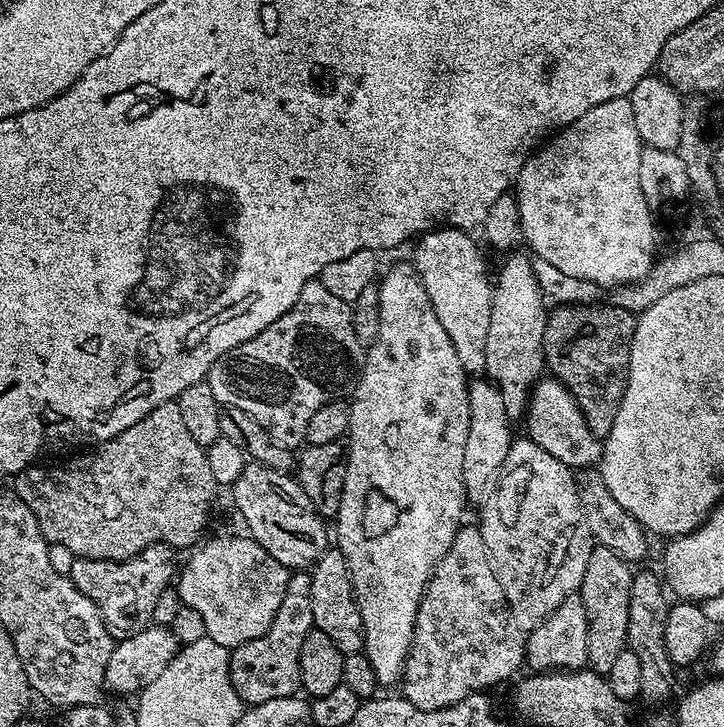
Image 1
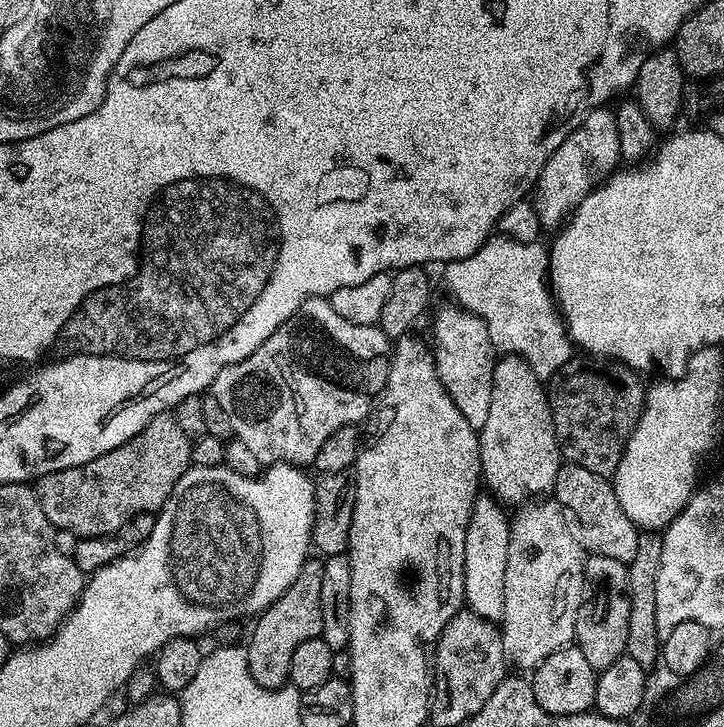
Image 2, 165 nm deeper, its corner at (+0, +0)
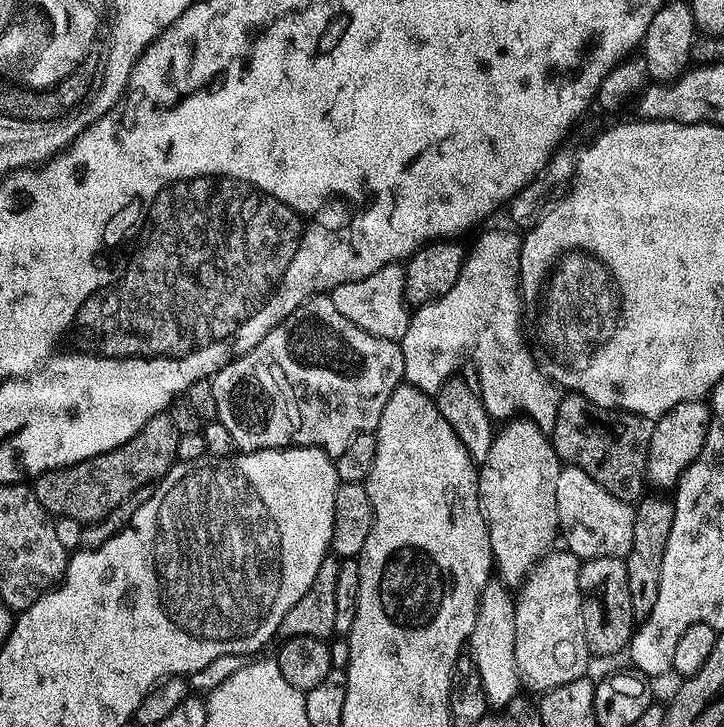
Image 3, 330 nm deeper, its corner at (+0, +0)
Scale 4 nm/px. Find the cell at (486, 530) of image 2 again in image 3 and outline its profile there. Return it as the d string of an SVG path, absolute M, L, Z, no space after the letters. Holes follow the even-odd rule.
M490 582L480 595L478 614L474 618L474 630L468 635L467 651L472 651L474 674L480 679L484 697L493 709L503 710L510 701L517 699L522 685L518 674L518 662L514 658L514 614L516 604L508 597L509 589L499 582Z

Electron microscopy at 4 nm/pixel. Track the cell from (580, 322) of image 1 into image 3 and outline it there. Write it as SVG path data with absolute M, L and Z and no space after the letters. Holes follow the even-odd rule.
M568 394L557 403L550 439L556 456L565 465L586 470L586 474L590 474L602 490L614 494L614 498L635 502L646 492L644 484L653 434L654 423L647 416L596 408L585 396Z

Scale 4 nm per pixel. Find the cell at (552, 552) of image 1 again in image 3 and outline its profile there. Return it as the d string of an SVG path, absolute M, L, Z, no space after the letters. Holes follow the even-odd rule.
M570 551L549 552L519 587L520 597L518 595L515 597L514 658L518 662L521 685L525 689L529 688L530 691L536 692L535 694L543 694L558 686L566 686L566 682L574 682L589 671L587 668L590 653L584 637L584 623L580 609L584 597L581 596L578 586L581 563L580 557Z

